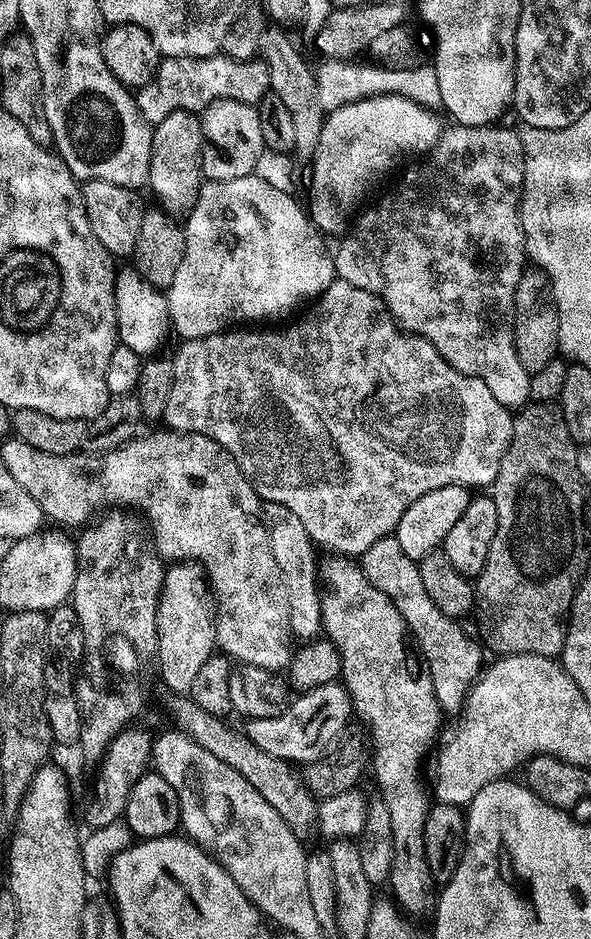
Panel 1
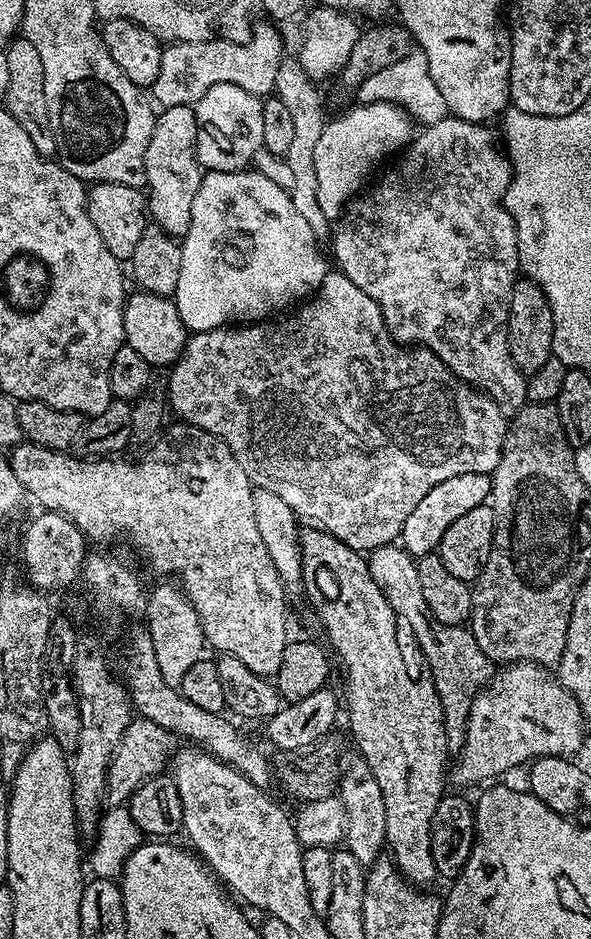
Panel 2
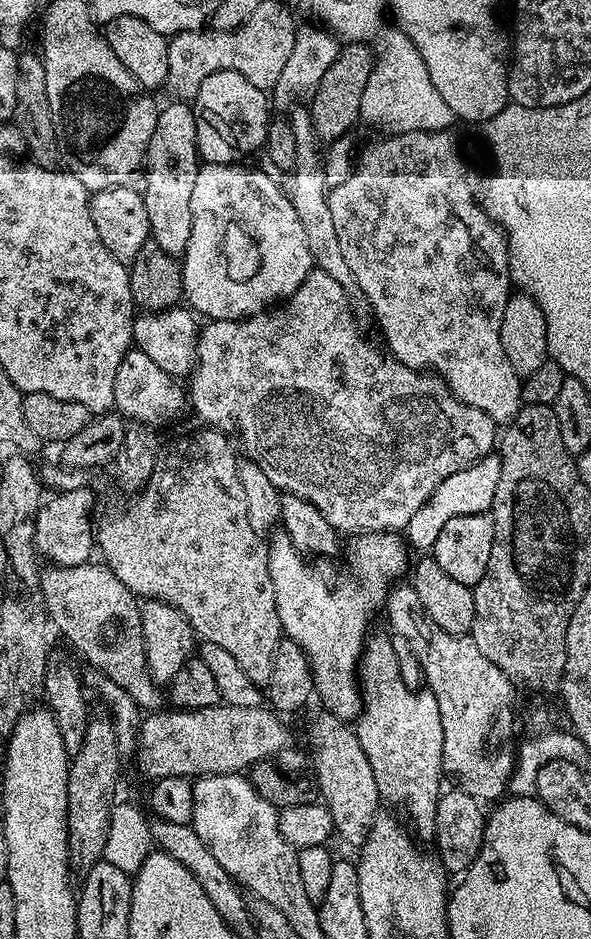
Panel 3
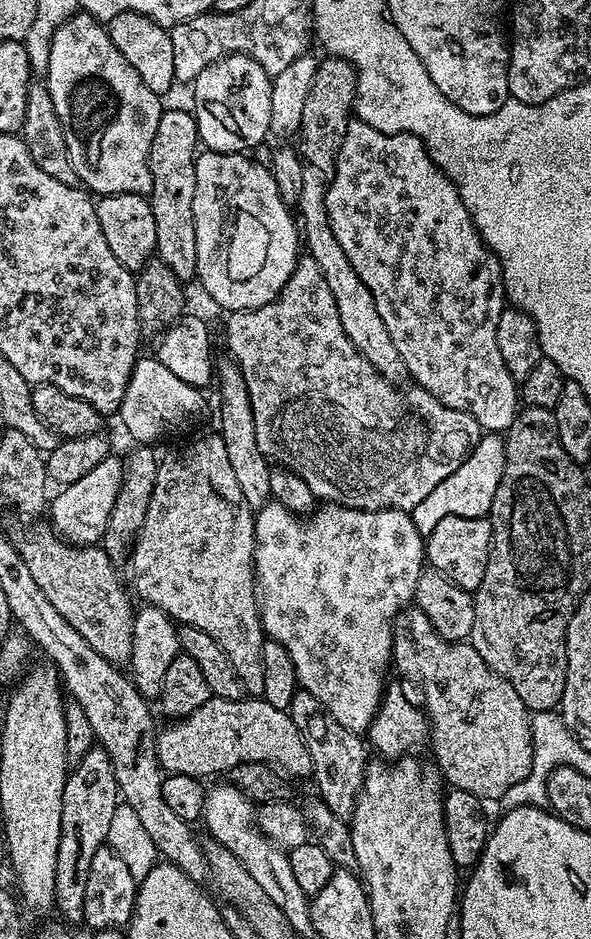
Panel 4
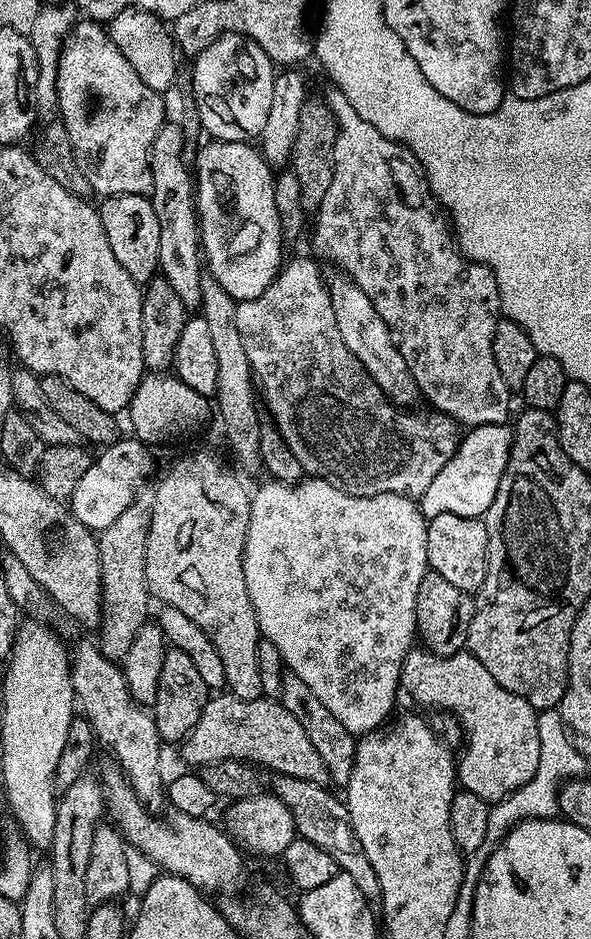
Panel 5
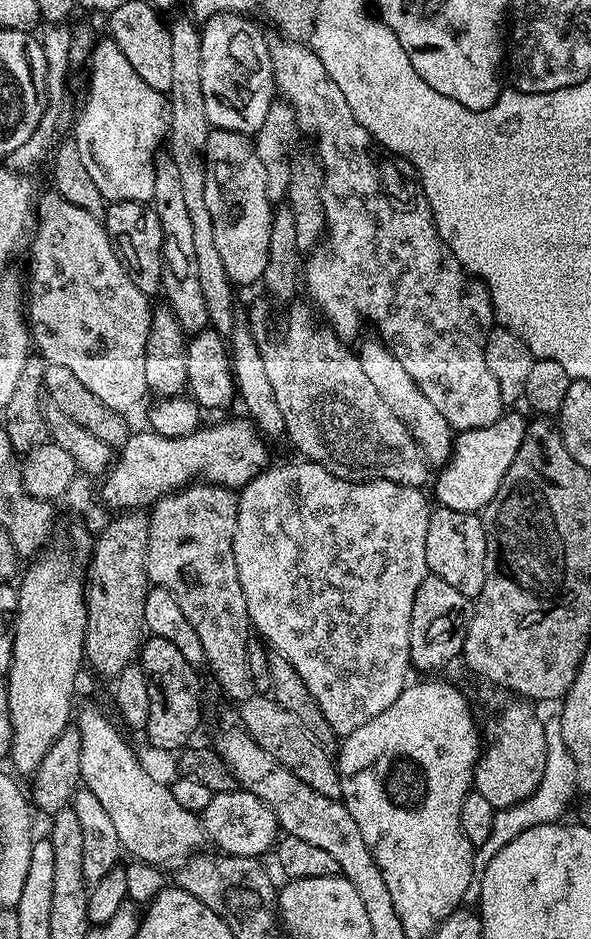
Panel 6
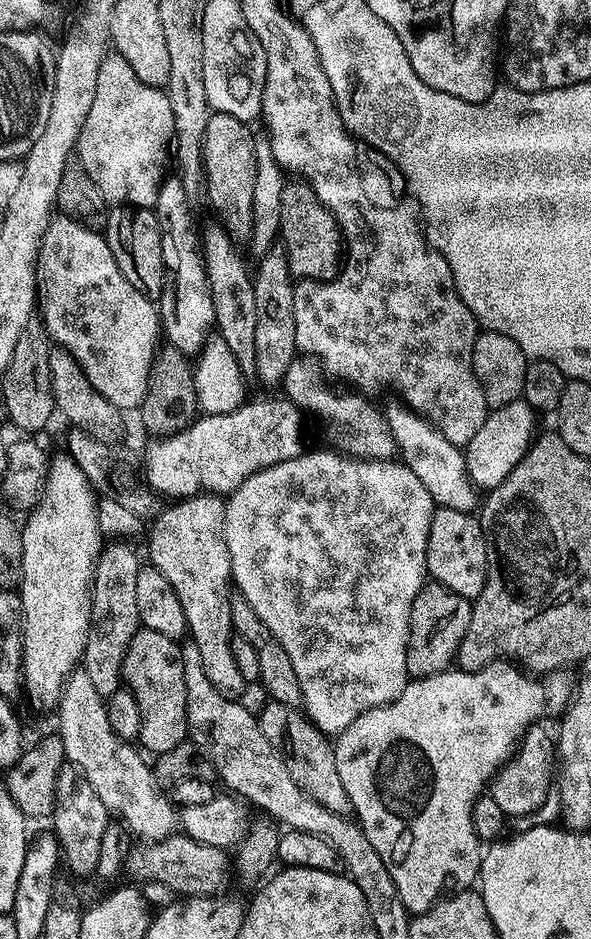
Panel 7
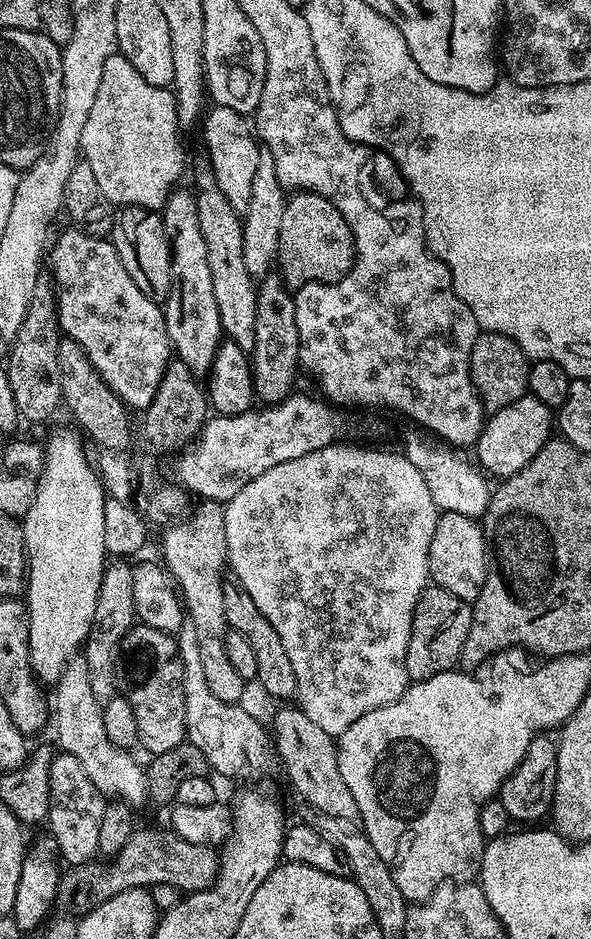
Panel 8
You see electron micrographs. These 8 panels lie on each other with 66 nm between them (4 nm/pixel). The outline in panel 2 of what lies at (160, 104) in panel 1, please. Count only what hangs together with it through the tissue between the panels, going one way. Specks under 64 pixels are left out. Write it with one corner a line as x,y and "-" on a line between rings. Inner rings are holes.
263,26
248,44
231,44
213,38
202,44
168,44
162,54
158,78
152,84
150,96
161,109
191,104
195,106
212,86
233,84
250,94
267,98
276,90
278,66
282,59
280,36

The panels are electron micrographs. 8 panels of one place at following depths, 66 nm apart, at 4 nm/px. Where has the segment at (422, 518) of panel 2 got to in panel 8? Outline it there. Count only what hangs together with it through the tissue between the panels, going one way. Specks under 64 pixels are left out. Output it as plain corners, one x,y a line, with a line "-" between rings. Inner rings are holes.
525,394
510,406
502,406
485,419
484,428
474,445
474,453
480,461
479,467
489,477
507,478
518,474
534,454
550,439
554,432
554,412
547,408
538,398

